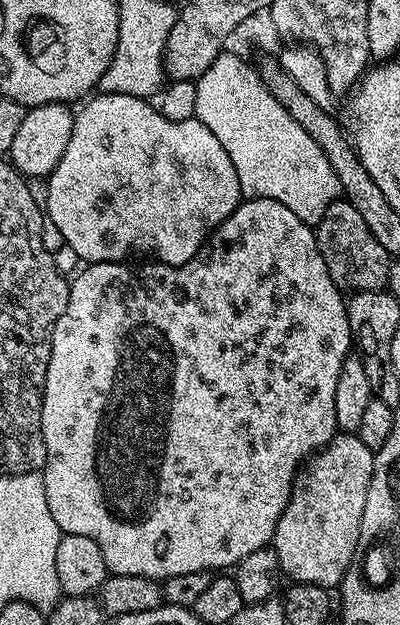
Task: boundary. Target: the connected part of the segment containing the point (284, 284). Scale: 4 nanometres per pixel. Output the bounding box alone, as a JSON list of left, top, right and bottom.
[40,199,354,581]

